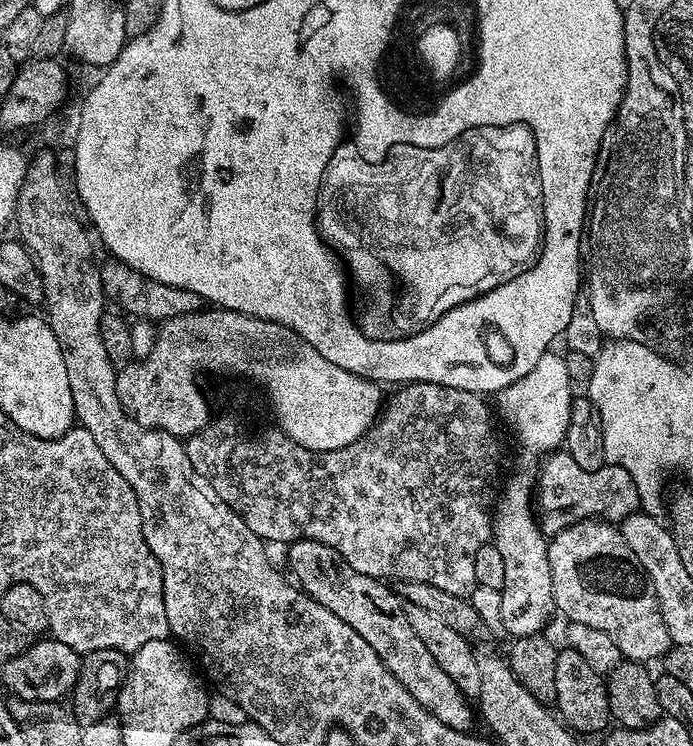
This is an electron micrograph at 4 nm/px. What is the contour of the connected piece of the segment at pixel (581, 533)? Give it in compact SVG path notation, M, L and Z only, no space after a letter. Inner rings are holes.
M589 518L577 520L561 528L564 529L556 537L548 540L548 566L555 611L560 611L565 616L565 621L582 626L594 626L610 634L610 638L614 638L614 646L618 646L625 661L659 661L670 647L668 631L662 622L656 593L650 590L644 573L633 559L632 551L625 546L624 535L619 527Z

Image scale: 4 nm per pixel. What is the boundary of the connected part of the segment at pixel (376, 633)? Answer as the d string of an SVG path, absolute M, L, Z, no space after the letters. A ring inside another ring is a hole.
M294 540L287 545L288 568L293 572L295 583L300 591L314 598L326 610L330 610L346 626L350 626L384 661L389 674L394 677L408 693L446 726L457 730L467 729L468 712L464 709L464 696L456 689L453 677L445 672L422 646L414 630L404 619L402 600L387 583L375 580L373 576L358 574L353 568L341 562L336 553L317 540Z

